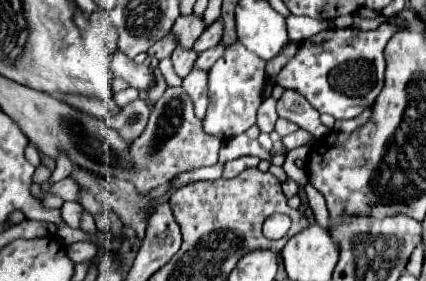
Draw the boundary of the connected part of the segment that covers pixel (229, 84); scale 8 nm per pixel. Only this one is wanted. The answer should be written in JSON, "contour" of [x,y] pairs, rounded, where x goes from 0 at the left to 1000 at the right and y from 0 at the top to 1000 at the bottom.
{"contour":[[[552,149],[542,164],[533,164],[528,192],[491,249],[491,349],[495,349],[495,370],[491,370],[486,413],[477,427],[481,470],[486,477],[500,477],[500,484],[509,484],[519,498],[533,498],[533,491],[561,484],[580,456],[589,456],[599,441],[599,406],[603,406],[603,384],[613,370],[617,306],[622,306],[622,214],[594,199],[594,185],[585,185],[566,149]]]}

